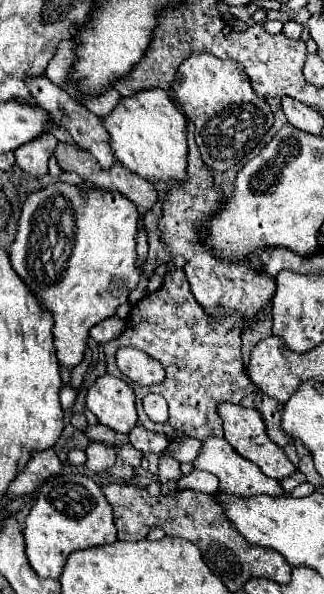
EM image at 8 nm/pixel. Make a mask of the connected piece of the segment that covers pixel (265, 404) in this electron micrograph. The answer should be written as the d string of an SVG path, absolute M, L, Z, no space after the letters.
M259 392L257 398L255 398L255 408L261 412L261 416L263 416L265 424L267 424L267 434L269 434L269 438L271 438L277 446L285 448L289 442L293 442L293 438L287 436L287 434L283 432L283 428L281 428L283 406L277 404L277 400L273 400L273 398L269 398L269 396L265 396L265 394Z

